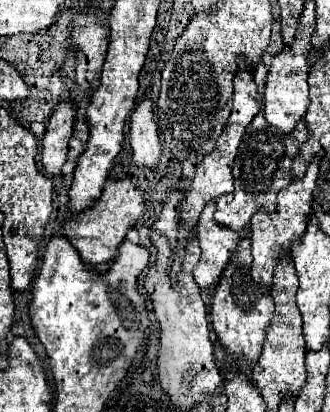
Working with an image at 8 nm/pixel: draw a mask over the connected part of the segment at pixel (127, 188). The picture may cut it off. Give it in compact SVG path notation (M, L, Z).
M127 179L107 181L99 201L91 209L69 219L63 231L67 233L73 247L79 251L81 259L89 265L97 265L117 257L119 245L125 241L125 235L129 233L129 229L133 229L141 221L143 213L145 213L145 201L141 193Z

